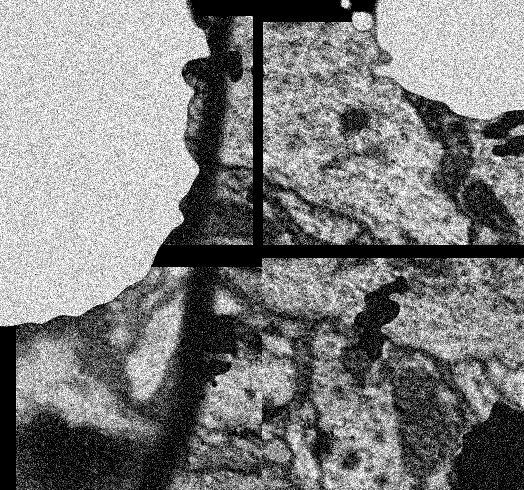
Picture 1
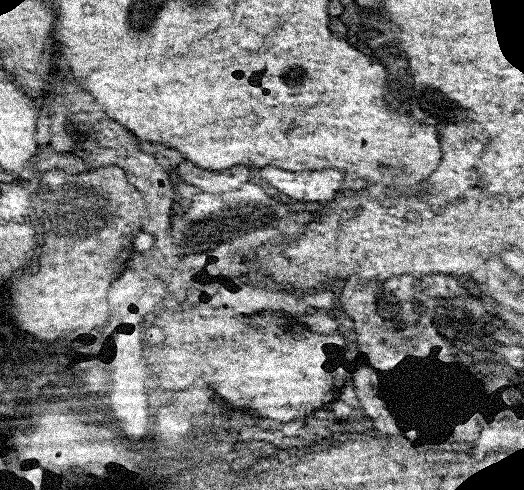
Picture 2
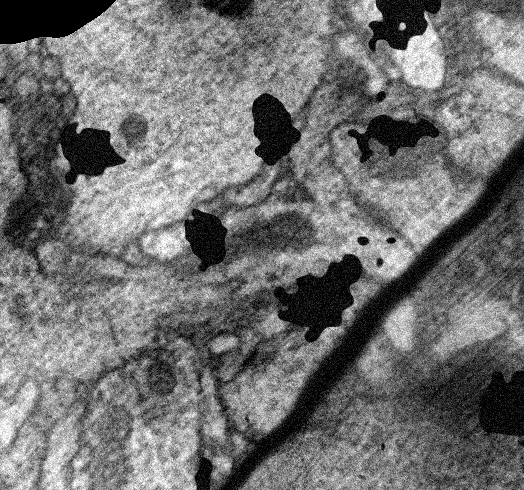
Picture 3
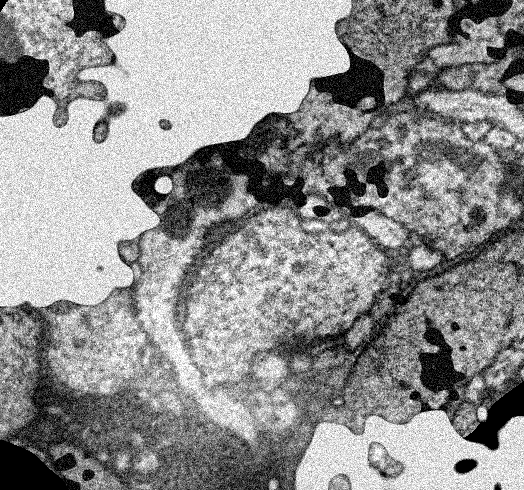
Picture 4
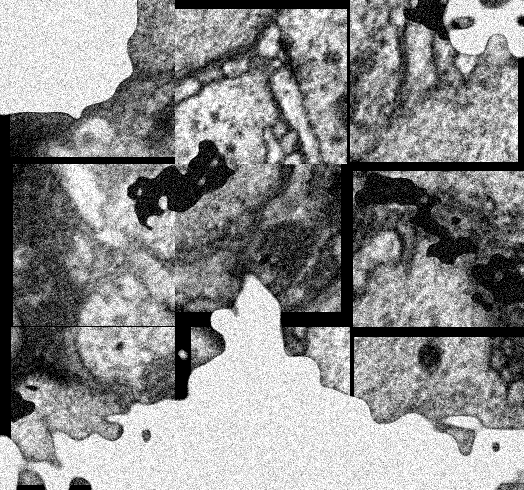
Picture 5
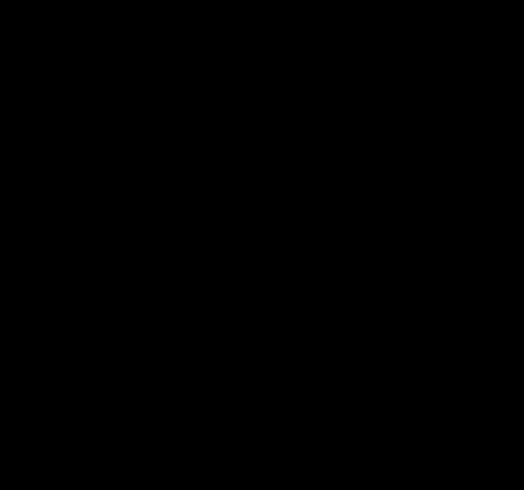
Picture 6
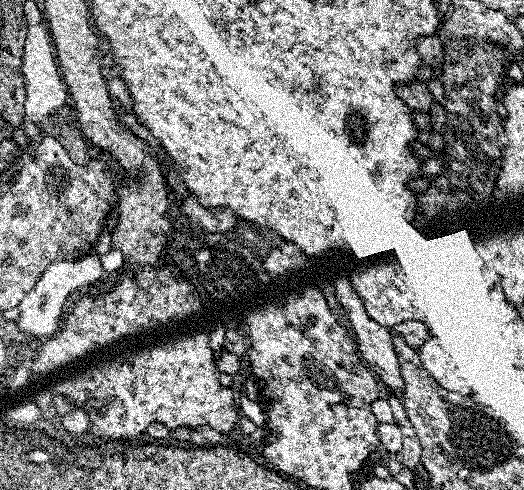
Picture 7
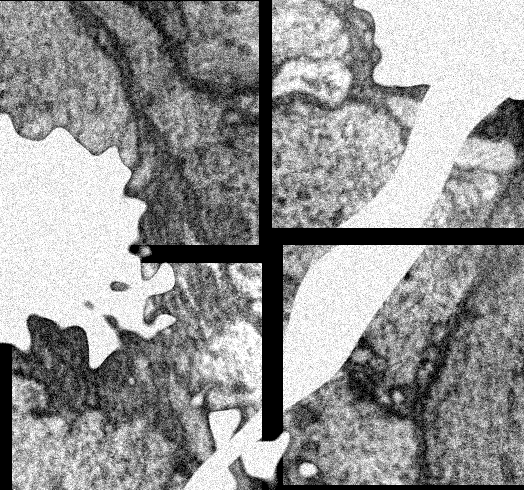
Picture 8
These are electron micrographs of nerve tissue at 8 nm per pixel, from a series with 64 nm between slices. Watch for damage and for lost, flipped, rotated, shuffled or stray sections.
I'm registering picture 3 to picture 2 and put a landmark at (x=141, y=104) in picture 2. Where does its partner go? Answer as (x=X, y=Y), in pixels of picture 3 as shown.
(x=282, y=85)

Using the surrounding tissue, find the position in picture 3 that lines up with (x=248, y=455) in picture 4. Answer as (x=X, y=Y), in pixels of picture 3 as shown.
(x=434, y=366)

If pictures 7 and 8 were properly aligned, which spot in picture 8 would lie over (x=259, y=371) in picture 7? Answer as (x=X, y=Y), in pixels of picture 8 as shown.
(x=344, y=377)

